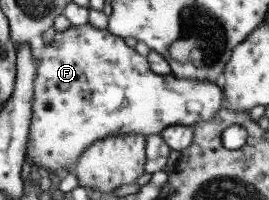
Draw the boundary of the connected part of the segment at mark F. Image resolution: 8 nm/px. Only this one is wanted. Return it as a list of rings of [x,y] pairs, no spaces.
[[[91,24],[79,26],[79,28],[69,27],[65,31],[56,32],[53,42],[49,42],[49,44],[44,42],[43,46],[33,48],[33,55],[35,55],[39,66],[37,66],[37,80],[35,80],[35,94],[32,104],[32,126],[30,130],[30,144],[27,145],[27,158],[29,158],[31,164],[45,167],[47,172],[53,171],[63,174],[65,169],[69,169],[69,172],[74,172],[75,165],[79,164],[79,159],[83,157],[83,151],[85,151],[89,145],[93,145],[95,142],[104,140],[109,136],[122,136],[123,134],[143,134],[144,136],[161,135],[166,128],[169,127],[178,125],[193,127],[194,124],[199,124],[199,120],[201,120],[201,122],[209,122],[209,120],[213,120],[213,118],[217,116],[217,112],[225,108],[225,89],[223,89],[221,82],[183,79],[177,78],[173,74],[159,75],[159,73],[156,73],[151,68],[148,57],[139,54],[135,48],[127,46],[122,36],[117,36],[108,28],[95,28],[95,26]]]

